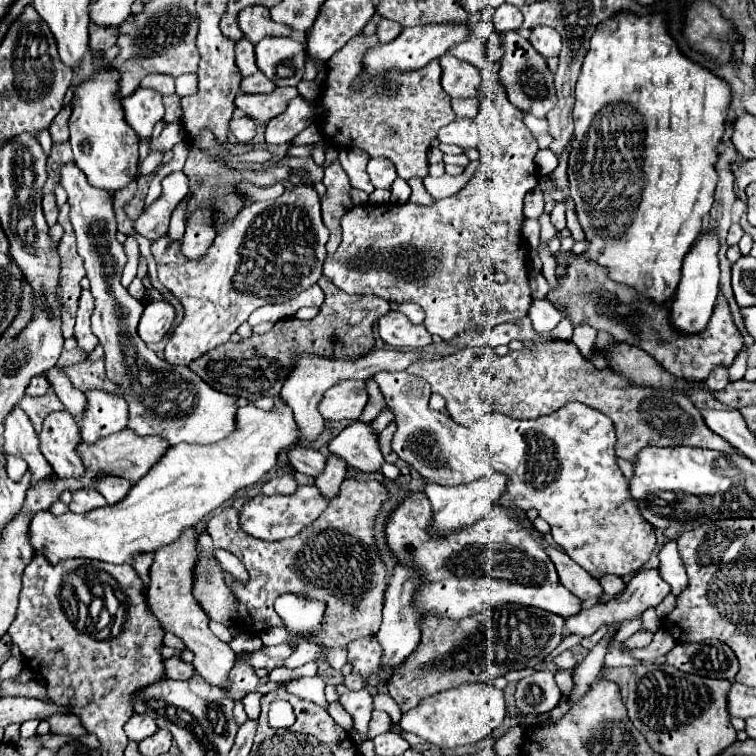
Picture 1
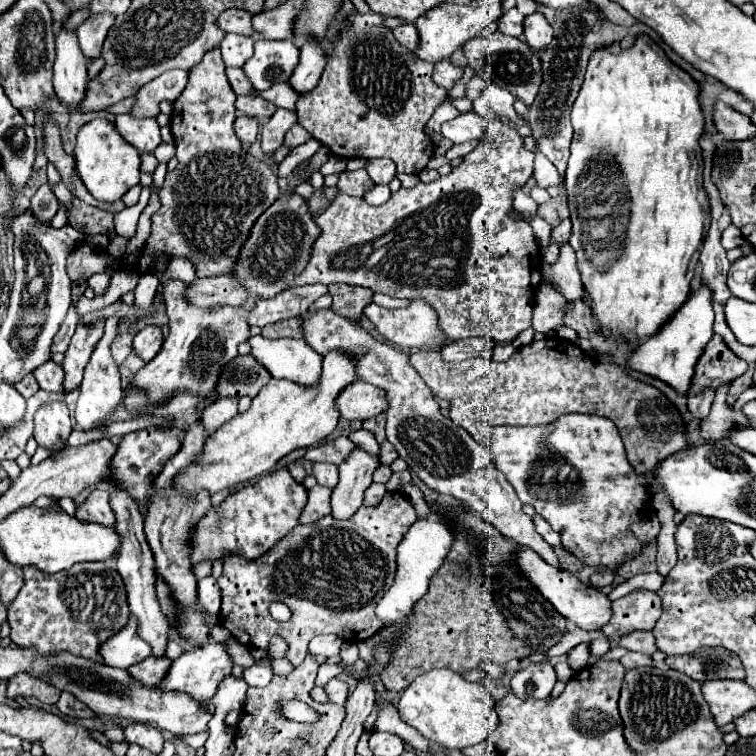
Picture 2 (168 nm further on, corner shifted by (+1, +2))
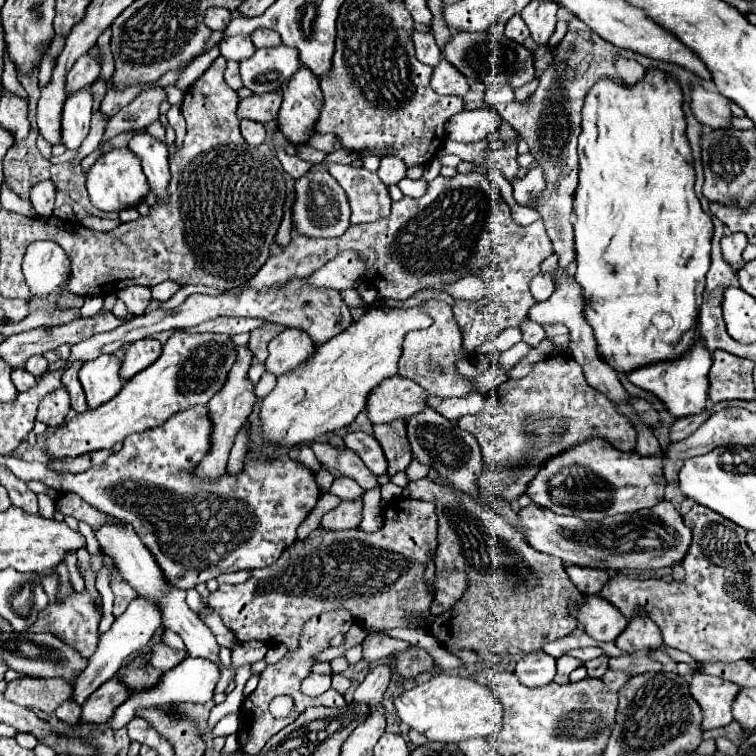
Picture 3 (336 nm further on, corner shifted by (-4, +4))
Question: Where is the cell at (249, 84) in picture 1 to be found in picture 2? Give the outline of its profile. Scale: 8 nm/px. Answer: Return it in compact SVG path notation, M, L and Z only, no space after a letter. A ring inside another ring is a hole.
M231 67L231 69L227 69L227 77L229 77L229 83L237 95L251 95L255 91L255 87L249 85L249 79L243 73L243 69Z

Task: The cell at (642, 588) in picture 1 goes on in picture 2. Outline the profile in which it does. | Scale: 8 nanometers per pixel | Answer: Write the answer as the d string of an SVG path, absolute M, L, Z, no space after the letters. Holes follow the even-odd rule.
M637 589L613 601L611 609L613 617L601 627L601 633L617 639L635 629L653 629L661 615L661 597L655 591Z

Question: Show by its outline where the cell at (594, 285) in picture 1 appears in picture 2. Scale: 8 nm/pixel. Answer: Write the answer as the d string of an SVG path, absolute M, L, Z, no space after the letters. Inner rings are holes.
M713 335L705 351L701 353L701 359L697 359L697 367L689 385L689 395L695 395L705 387L717 389L721 383L729 383L745 371L747 361L737 359L737 355L733 355L733 351L725 347L721 335Z

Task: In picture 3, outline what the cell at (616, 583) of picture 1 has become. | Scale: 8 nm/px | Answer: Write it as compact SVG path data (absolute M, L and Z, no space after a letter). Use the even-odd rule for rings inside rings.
M568 565L566 573L574 587L584 595L596 595L604 583L608 581L608 573L604 569L590 569L590 567L576 567Z

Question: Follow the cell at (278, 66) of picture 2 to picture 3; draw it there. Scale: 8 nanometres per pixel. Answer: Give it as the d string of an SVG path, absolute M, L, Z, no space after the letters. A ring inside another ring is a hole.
M278 45L278 47L258 49L252 57L240 61L240 79L242 79L244 87L250 89L252 93L270 93L270 91L280 89L282 83L286 83L298 69L300 69L298 51L290 49L286 45Z

